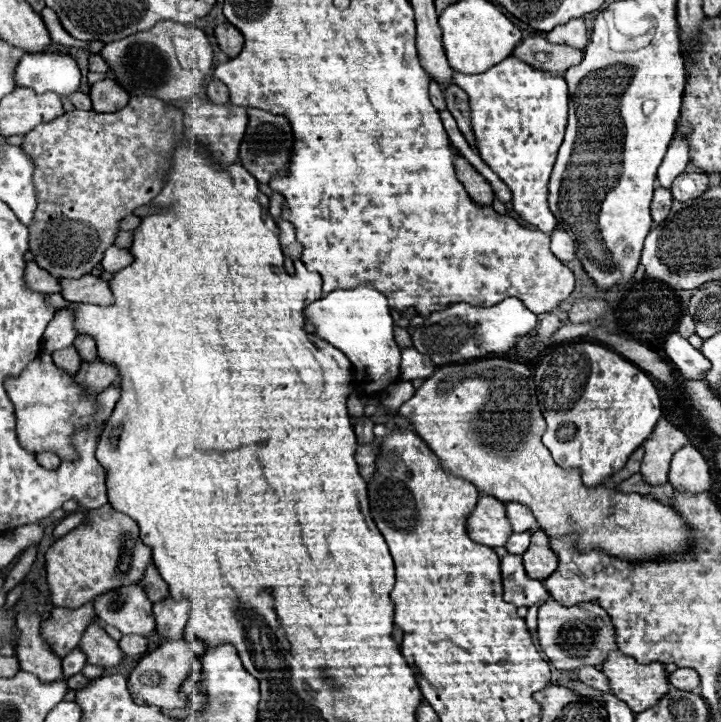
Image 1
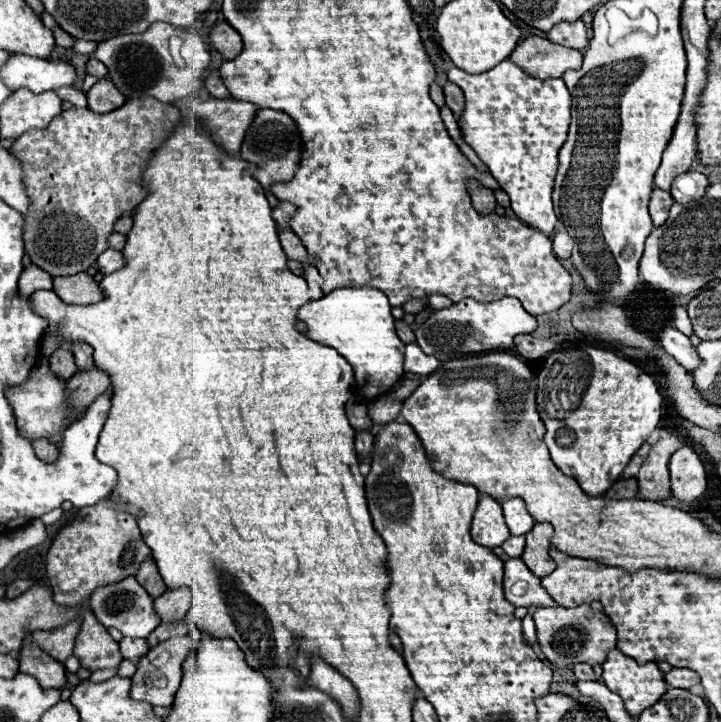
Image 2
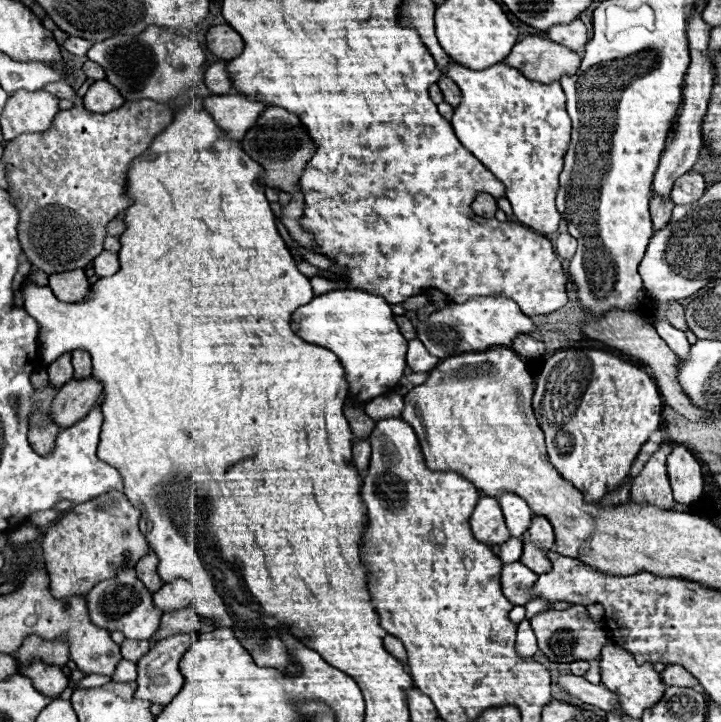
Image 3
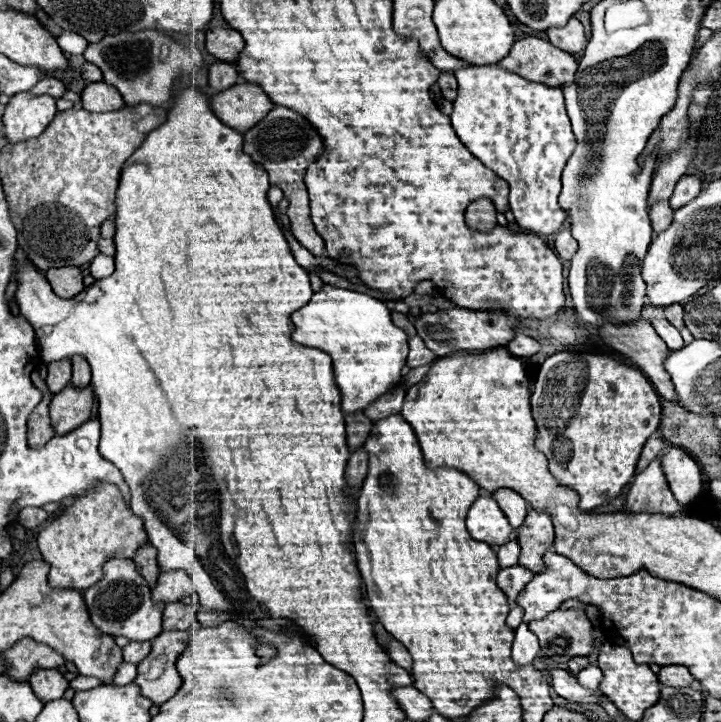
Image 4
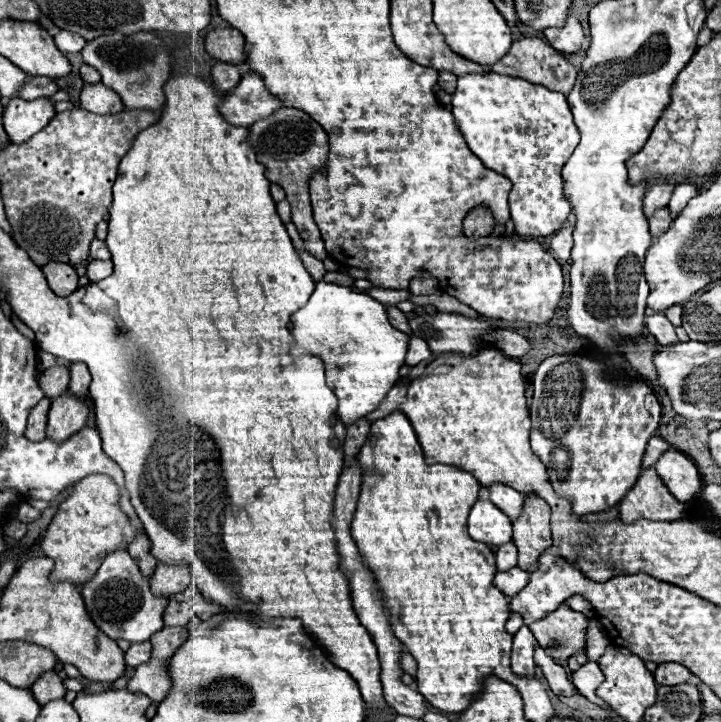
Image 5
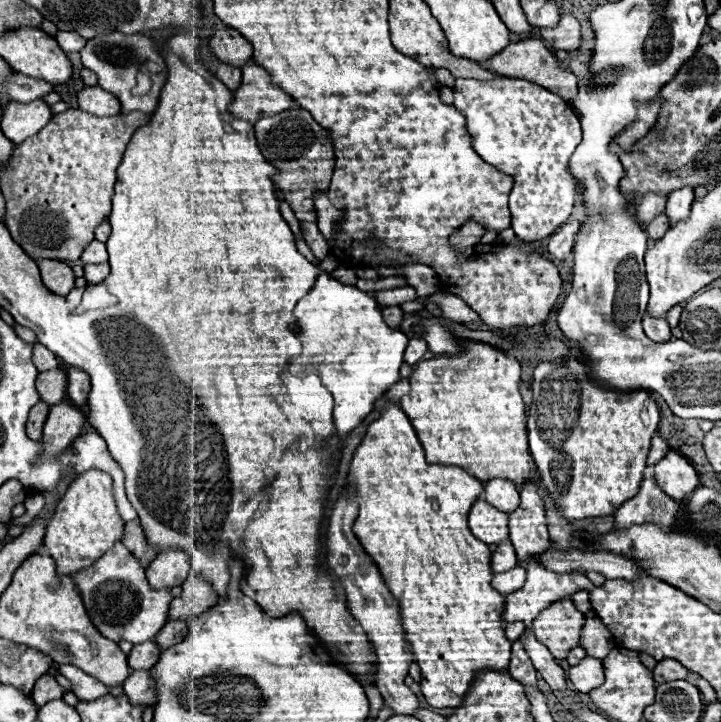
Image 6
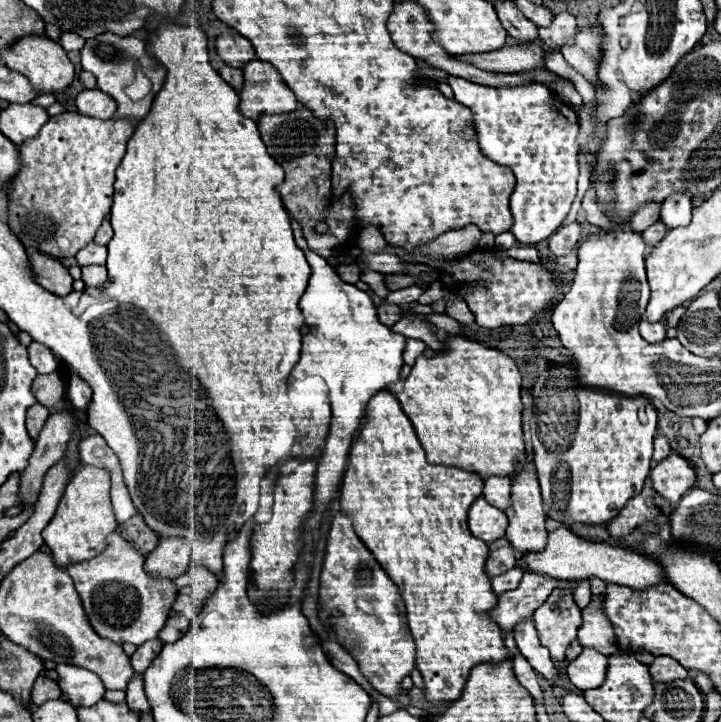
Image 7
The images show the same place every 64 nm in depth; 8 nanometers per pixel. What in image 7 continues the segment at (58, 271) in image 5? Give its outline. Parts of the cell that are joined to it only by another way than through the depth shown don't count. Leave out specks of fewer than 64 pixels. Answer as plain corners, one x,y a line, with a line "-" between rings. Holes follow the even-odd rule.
30,252
28,254
30,270
34,274
34,280
50,290
56,296
66,296
72,292
72,276
68,274
68,268
64,268
58,260
44,256
40,252

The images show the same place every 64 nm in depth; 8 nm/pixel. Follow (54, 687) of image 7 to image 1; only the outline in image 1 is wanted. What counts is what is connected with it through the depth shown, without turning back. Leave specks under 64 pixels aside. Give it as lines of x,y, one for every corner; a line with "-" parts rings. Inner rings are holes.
34,604
18,614
18,630
20,638
16,644
16,658
20,662
20,670
36,674
46,684
62,680
62,660
52,654
48,644
40,638
40,620

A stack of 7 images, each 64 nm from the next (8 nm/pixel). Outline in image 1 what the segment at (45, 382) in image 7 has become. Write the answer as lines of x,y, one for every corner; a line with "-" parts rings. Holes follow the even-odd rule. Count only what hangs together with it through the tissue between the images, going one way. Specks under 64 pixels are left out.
74,346
52,352
52,360
54,360
54,364
56,364
60,370
64,370
64,372
70,374
70,376
74,376
74,374
78,372
78,368
80,368
80,356
78,356
78,352
74,350

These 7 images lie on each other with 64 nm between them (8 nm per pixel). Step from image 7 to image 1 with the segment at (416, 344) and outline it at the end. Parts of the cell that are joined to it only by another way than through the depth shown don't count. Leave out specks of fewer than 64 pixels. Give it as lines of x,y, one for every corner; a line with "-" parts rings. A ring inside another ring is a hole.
414,348
402,350
402,364
400,364
400,380
414,380
414,378
428,378
436,370
436,364
418,354

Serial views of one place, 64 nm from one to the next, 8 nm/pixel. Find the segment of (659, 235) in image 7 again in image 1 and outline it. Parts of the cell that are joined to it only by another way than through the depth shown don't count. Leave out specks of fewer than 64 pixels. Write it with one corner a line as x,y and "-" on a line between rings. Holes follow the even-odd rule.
658,186
654,190
654,198
652,198
652,204
650,204
650,214
652,214
652,220
656,224
664,222
668,212
670,212
670,206
672,206
672,194
668,188
662,188

